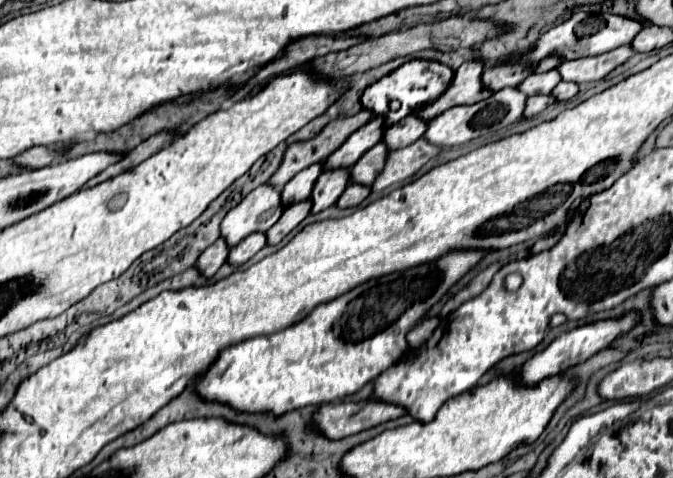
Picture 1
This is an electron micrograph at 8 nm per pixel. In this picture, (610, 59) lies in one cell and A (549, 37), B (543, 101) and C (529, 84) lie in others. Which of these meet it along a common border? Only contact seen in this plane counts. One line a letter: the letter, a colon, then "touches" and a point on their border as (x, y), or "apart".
A: touches (584, 56)
B: apart
C: touches (559, 74)

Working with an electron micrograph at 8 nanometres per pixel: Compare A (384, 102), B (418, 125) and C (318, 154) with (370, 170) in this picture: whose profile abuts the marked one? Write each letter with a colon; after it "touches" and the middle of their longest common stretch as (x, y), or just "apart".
A: apart
B: touches (386, 145)
C: apart

